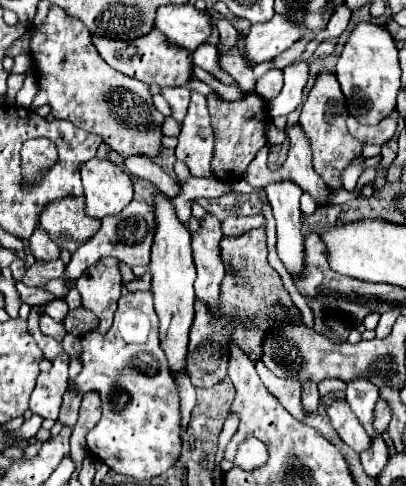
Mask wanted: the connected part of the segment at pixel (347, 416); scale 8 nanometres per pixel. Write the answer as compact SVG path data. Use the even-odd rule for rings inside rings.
M334 401L328 407L328 417L340 439L350 445L356 453L362 453L370 447L372 439L366 435L366 431L362 431L362 425L354 419L354 413L350 411L346 401Z

